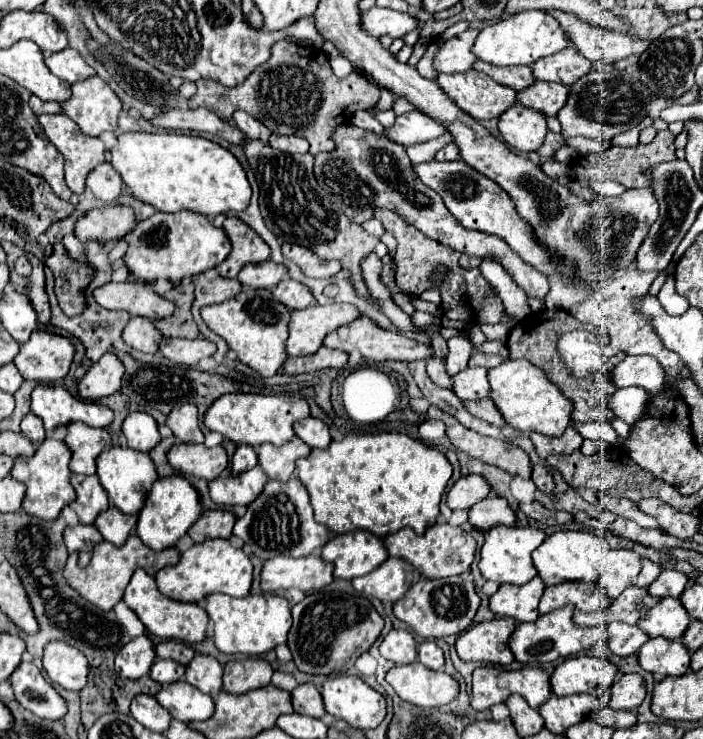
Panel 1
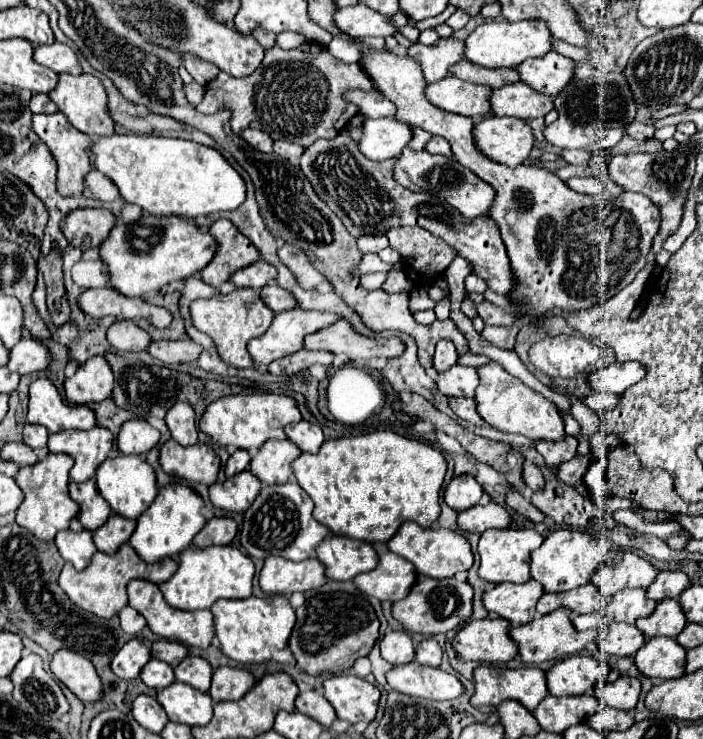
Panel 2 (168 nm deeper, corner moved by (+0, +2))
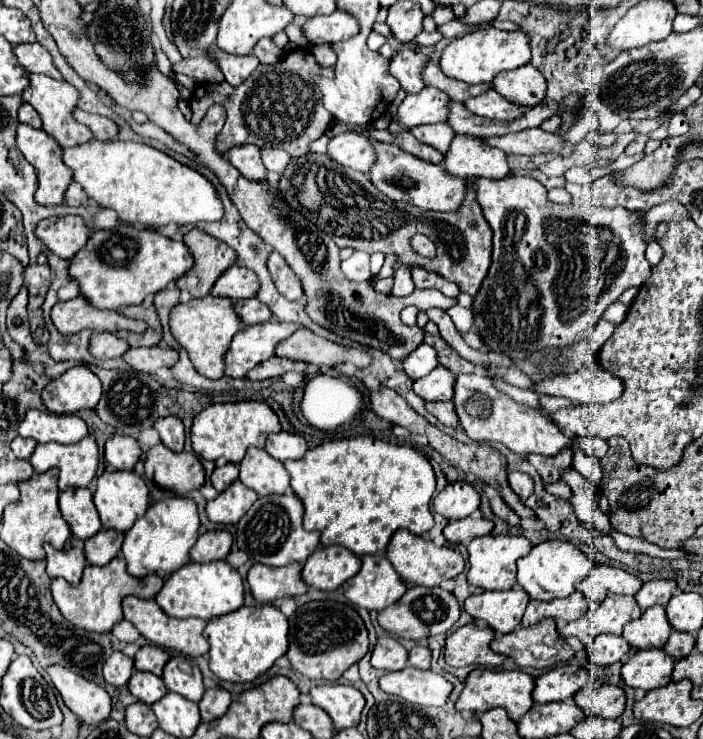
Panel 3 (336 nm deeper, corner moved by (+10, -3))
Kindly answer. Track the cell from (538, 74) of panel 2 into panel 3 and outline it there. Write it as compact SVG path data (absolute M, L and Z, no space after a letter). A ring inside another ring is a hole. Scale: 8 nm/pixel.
M525 64L517 70L505 70L493 80L493 90L519 106L537 106L545 98L545 78L537 68Z

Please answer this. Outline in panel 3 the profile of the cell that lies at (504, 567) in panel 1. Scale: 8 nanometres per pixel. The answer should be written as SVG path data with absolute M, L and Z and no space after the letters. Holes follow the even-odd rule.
M479 536L467 544L469 552L469 572L467 580L473 586L485 590L509 590L515 586L515 560L527 556L531 542L525 536Z

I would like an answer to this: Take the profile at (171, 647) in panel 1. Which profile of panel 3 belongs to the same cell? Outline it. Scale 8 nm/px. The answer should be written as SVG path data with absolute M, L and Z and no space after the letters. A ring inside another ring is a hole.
M143 646L135 654L135 668L143 672L153 672L155 676L161 676L163 666L167 664L171 656L159 648L159 646Z

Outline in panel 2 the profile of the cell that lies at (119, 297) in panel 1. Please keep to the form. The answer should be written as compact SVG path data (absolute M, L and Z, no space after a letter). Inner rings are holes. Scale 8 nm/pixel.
M113 287L85 289L79 297L79 307L91 317L115 315L133 321L149 319L159 329L165 329L173 321L173 315L167 309L149 305L141 297L123 297Z

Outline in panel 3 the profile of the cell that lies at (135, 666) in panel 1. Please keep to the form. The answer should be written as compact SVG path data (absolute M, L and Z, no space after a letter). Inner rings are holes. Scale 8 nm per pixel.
M113 652L103 666L105 682L111 686L125 686L133 674L133 660L123 652Z

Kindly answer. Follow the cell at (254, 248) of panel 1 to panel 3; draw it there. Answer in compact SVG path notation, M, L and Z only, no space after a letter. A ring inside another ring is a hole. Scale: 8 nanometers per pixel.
M199 230L187 232L183 242L191 250L195 264L183 278L177 280L177 286L185 288L195 298L203 298L209 294L215 280L235 264L237 254L225 242Z

